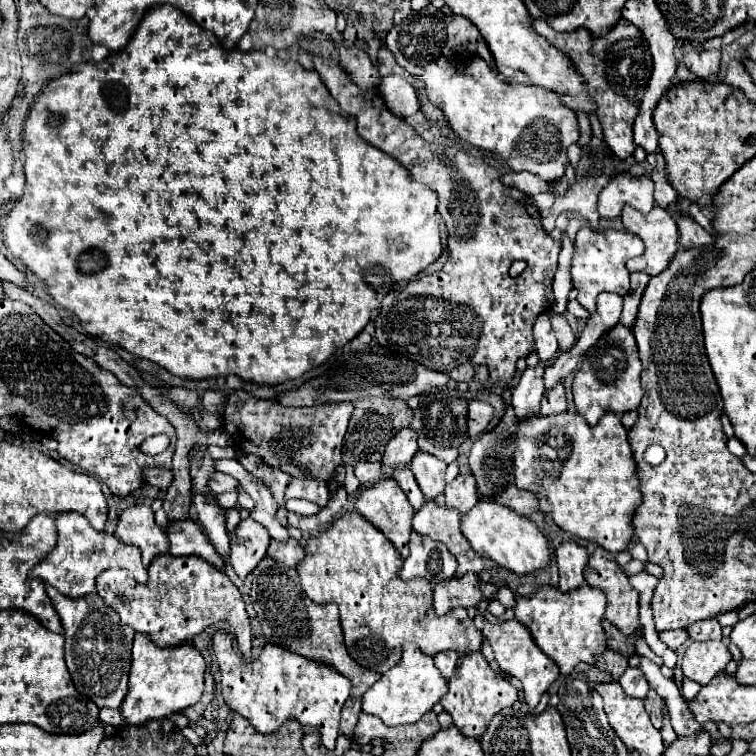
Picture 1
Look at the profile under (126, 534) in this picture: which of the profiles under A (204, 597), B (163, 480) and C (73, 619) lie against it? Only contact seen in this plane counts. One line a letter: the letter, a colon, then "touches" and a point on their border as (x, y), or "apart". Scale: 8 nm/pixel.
A: touches (156, 556)
B: apart
C: apart

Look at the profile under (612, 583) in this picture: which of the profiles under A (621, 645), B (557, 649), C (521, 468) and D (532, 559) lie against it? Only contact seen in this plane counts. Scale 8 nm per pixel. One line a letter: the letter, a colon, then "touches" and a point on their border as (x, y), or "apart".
A: touches (618, 628)
B: touches (603, 593)
C: touches (606, 550)
D: apart

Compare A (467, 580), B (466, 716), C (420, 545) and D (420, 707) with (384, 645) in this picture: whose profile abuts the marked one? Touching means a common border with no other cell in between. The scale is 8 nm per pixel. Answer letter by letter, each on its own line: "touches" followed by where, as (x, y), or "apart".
A: touches (445, 612)
B: touches (470, 653)
C: touches (413, 578)
D: touches (401, 652)

